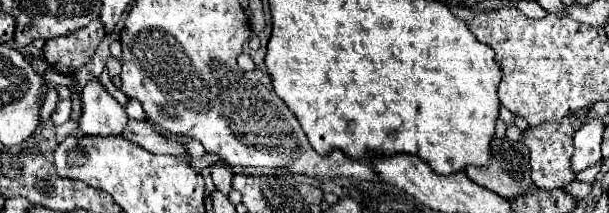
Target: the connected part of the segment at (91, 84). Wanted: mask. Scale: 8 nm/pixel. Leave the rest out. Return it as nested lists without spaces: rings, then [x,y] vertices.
[[[99,76],[91,78],[83,90],[83,116],[79,128],[89,136],[121,134],[127,124],[123,106],[105,90]]]

